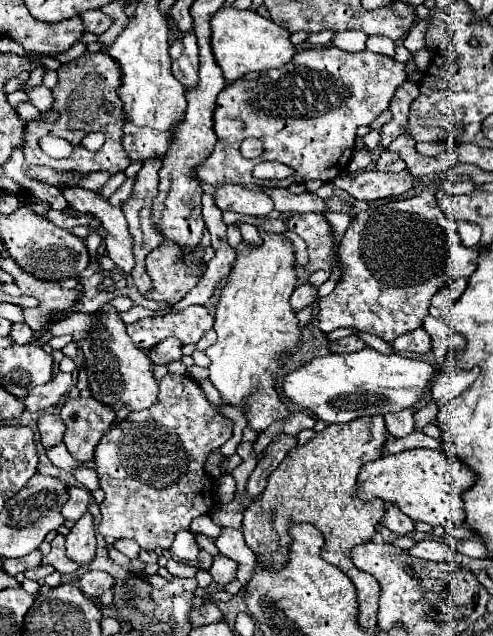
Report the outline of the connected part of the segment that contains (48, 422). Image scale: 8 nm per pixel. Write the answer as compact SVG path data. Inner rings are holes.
M44 413L40 419L38 419L38 431L42 435L42 445L44 447L52 447L56 443L62 441L62 435L64 435L64 423L58 415L52 415L52 413Z

